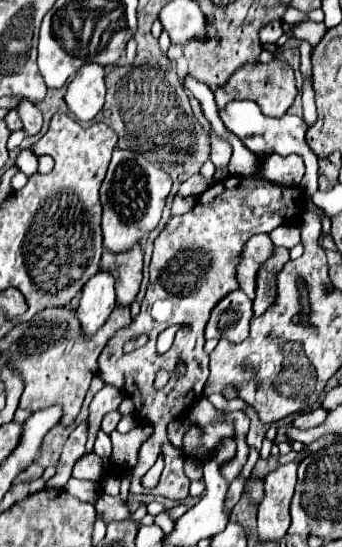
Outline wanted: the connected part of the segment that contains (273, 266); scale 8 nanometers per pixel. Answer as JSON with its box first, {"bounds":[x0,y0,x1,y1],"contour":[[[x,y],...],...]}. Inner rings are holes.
{"bounds":[253,247,289,315],"contour":[[[275,247],[273,257],[261,267],[257,275],[257,297],[253,301],[253,311],[255,315],[263,315],[277,297],[277,275],[283,269],[283,265],[289,261],[289,249],[285,247]]]}

